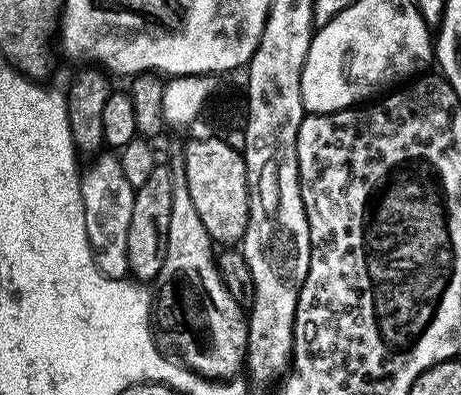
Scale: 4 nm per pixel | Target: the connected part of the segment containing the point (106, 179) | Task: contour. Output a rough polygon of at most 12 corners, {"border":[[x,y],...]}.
{"border":[[114,154],[81,175],[95,264],[128,278],[135,188]]}

